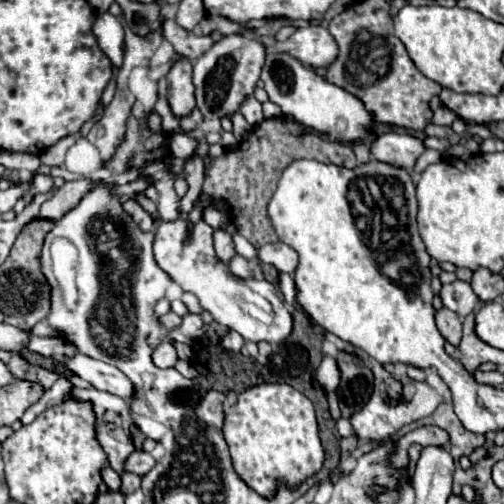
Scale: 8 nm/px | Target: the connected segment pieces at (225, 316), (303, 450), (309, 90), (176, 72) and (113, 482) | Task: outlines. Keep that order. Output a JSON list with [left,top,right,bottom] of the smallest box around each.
[[154,218,294,344],[222,384,324,498],[260,50,374,144],[166,58,196,118],[100,466,120,490]]

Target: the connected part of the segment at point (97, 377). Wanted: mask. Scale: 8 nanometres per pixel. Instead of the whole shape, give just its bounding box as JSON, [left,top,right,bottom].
[60,354,134,400]

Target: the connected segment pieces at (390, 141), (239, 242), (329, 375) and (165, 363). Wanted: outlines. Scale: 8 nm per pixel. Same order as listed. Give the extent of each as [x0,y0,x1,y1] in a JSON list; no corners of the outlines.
[[370,132,424,168],[232,234,258,260],[316,358,340,390],[154,340,178,368]]

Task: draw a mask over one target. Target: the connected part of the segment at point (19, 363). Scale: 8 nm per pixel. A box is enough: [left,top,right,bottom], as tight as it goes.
[8,354,36,382]

